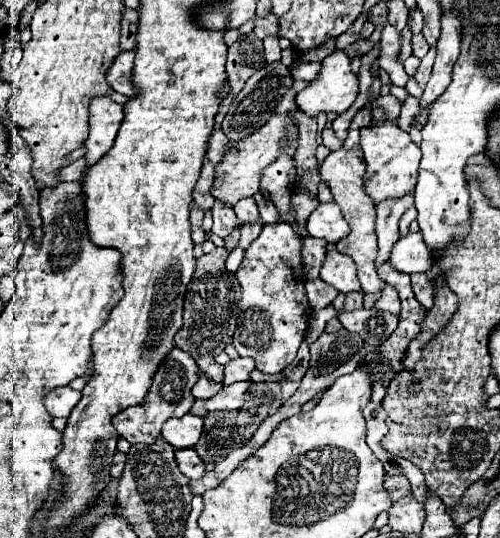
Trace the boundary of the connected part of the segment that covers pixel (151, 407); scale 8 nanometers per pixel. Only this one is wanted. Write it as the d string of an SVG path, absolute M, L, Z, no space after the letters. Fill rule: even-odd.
M175 347L167 355L165 363L159 367L145 405L129 407L129 409L125 409L125 411L121 411L113 417L113 425L119 431L119 435L123 439L127 439L129 443L145 443L145 445L155 443L157 437L161 435L163 423L167 419L173 419L173 417L183 417L185 413L189 413L191 405L195 403L195 397L191 395L191 389L197 381L197 371L199 371L197 363L189 357L189 353Z

